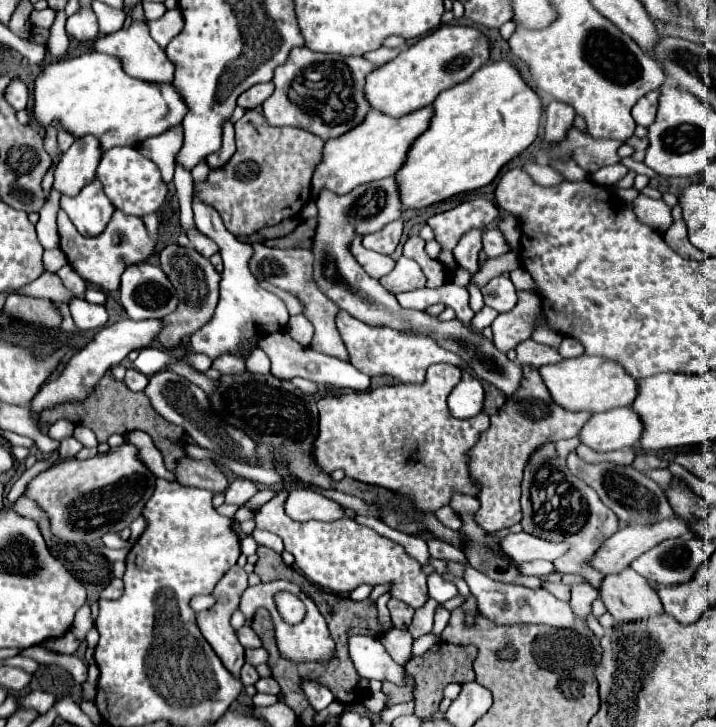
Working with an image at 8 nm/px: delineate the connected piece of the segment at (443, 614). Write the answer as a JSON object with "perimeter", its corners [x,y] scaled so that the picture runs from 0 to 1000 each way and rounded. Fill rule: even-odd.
{"perimeter":[[[610,836],[610,842],[608,842],[608,858],[605,858],[605,875],[616,875],[616,869],[622,867],[622,861],[627,858],[627,847],[630,847],[630,842],[624,842],[624,839],[619,839],[619,836]]]}

